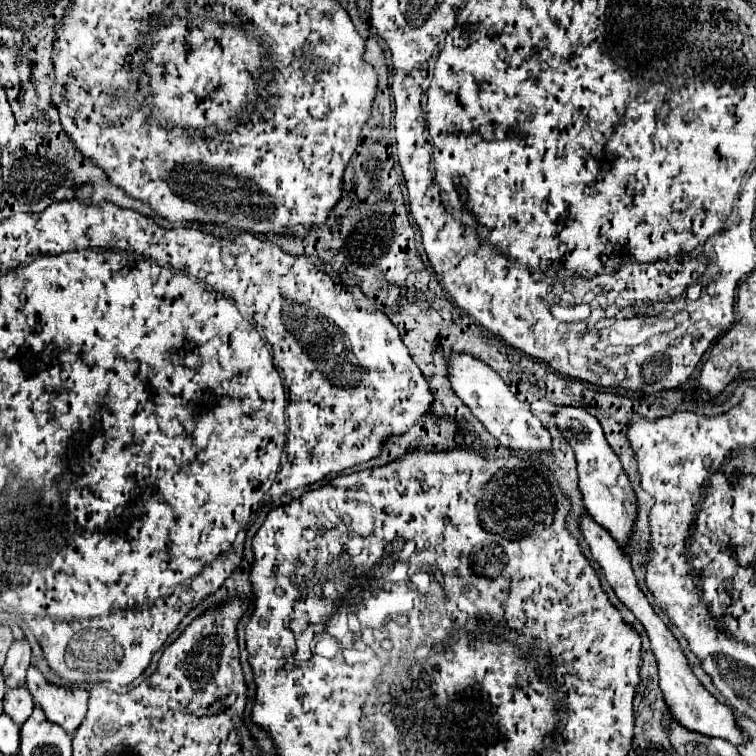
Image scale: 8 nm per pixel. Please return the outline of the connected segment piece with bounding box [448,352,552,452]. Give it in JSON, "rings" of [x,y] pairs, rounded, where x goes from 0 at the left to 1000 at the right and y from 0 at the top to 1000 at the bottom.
{"rings":[[[598,468],[593,471],[593,500],[598,516],[608,529],[624,542],[624,548],[643,563],[643,569],[661,582],[661,587],[672,590],[675,595],[693,593],[693,595],[728,595],[728,574],[717,563],[717,558],[698,542],[696,534],[685,532],[685,526],[672,516],[667,503],[638,476],[619,471],[619,468]]]}

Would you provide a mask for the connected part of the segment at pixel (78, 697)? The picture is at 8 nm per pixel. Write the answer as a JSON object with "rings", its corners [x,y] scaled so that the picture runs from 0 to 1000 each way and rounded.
{"rings":[[[48,881],[37,884],[34,907],[45,921],[45,929],[56,934],[63,952],[82,960],[93,974],[108,958],[116,939],[116,913],[108,907],[98,907],[98,913],[87,907],[74,907],[63,902]]]}

